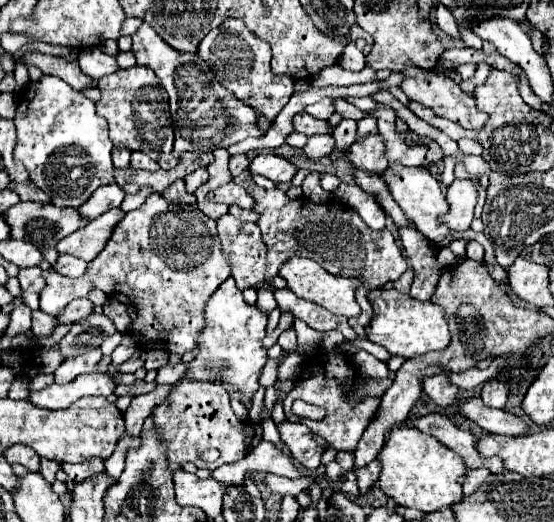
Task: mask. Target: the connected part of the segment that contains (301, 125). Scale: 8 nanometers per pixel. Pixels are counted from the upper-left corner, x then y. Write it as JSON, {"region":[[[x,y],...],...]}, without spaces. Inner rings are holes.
{"region":[[[300,112],[294,116],[294,130],[296,132],[304,132],[306,136],[312,136],[312,134],[330,134],[332,128],[326,120],[316,120],[312,116],[308,116],[306,112]]]}

